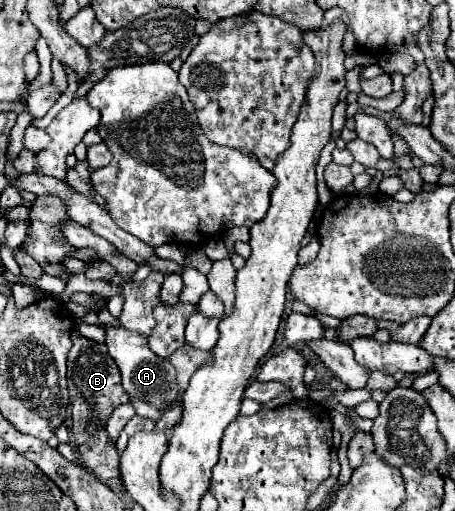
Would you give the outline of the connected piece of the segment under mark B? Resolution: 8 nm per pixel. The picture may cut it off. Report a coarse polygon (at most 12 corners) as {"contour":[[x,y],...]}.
{"contour":[[72,333],[68,387],[80,465],[120,479],[106,423],[130,401],[104,343]]}

